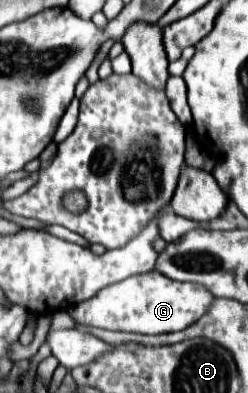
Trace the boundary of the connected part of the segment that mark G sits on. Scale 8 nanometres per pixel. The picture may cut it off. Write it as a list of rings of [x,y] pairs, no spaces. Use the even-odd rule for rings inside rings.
[[[153,270],[149,274],[137,274],[113,286],[107,286],[93,298],[67,308],[67,312],[73,316],[77,324],[91,328],[139,332],[139,334],[163,334],[185,330],[187,326],[195,324],[211,308],[213,298],[215,296],[201,284],[177,282]]]

